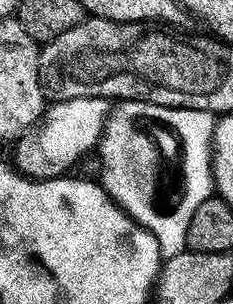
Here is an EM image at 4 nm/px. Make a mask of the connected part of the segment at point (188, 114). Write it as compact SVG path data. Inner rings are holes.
M123 100L119 103L123 116L127 116L127 118L137 116L141 122L148 122L148 120L165 122L166 127L171 130L179 126L180 134L183 134L183 137L179 140L185 140L179 146L179 152L182 153L183 192L175 204L175 210L169 214L163 214L154 207L154 195L157 194L157 188L151 185L149 176L143 178L143 180L139 180L139 178L135 180L135 184L133 184L135 188L131 188L131 192L127 192L129 198L131 198L129 202L133 202L133 204L125 204L135 214L134 221L139 226L145 227L157 240L160 257L166 260L179 255L186 249L188 228L193 214L196 212L198 205L203 200L212 197L214 193L214 170L211 167L211 155L213 153L215 123L217 120L207 110L173 109L171 106L155 105L152 102L145 101Z

